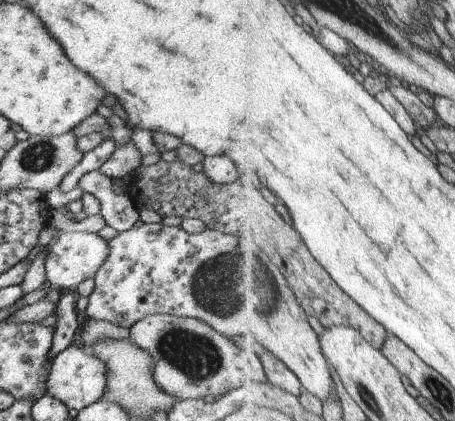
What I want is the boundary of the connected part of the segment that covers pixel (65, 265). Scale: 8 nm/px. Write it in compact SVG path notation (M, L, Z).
M62 230L56 237L55 244L45 244L49 247L49 256L45 258L44 271L47 286L61 292L73 290L79 282L93 278L99 267L106 261L110 248L107 241L97 233Z

